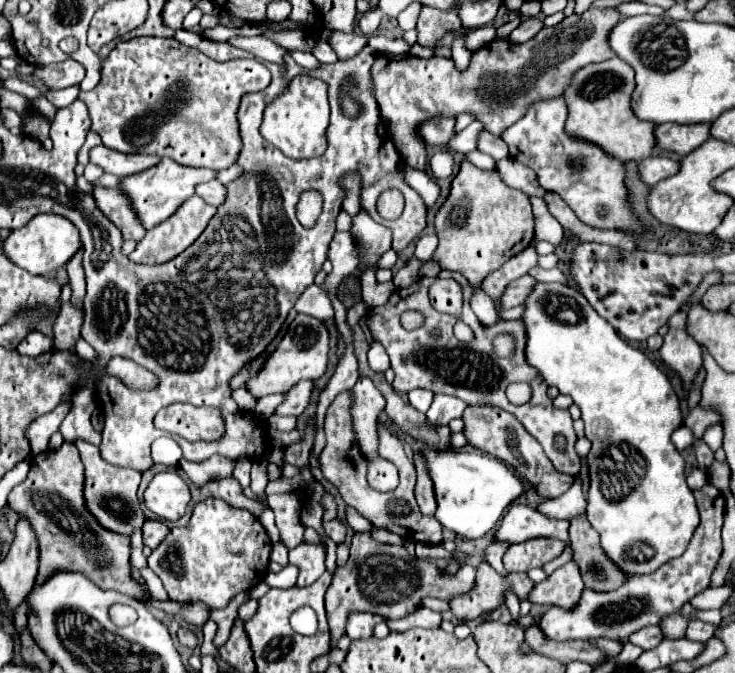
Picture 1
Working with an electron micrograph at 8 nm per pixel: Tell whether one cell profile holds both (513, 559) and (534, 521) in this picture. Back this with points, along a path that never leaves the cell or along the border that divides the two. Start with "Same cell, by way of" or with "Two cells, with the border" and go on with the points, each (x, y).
Two cells, with the border (511, 544), (525, 542), (526, 540), (533, 540), (534, 538), (553, 538), (563, 540), (567, 545)

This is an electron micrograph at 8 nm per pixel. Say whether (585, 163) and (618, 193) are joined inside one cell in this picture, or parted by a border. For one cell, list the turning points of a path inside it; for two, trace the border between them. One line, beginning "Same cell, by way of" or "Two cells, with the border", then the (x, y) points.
Same cell, by way of (614, 188)

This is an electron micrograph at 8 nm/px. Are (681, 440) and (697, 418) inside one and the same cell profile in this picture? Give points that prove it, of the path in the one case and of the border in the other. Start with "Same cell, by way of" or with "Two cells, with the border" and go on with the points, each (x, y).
Two cells, with the border (683, 425), (690, 428), (690, 430), (692, 430), (693, 432), (693, 435), (697, 439)

